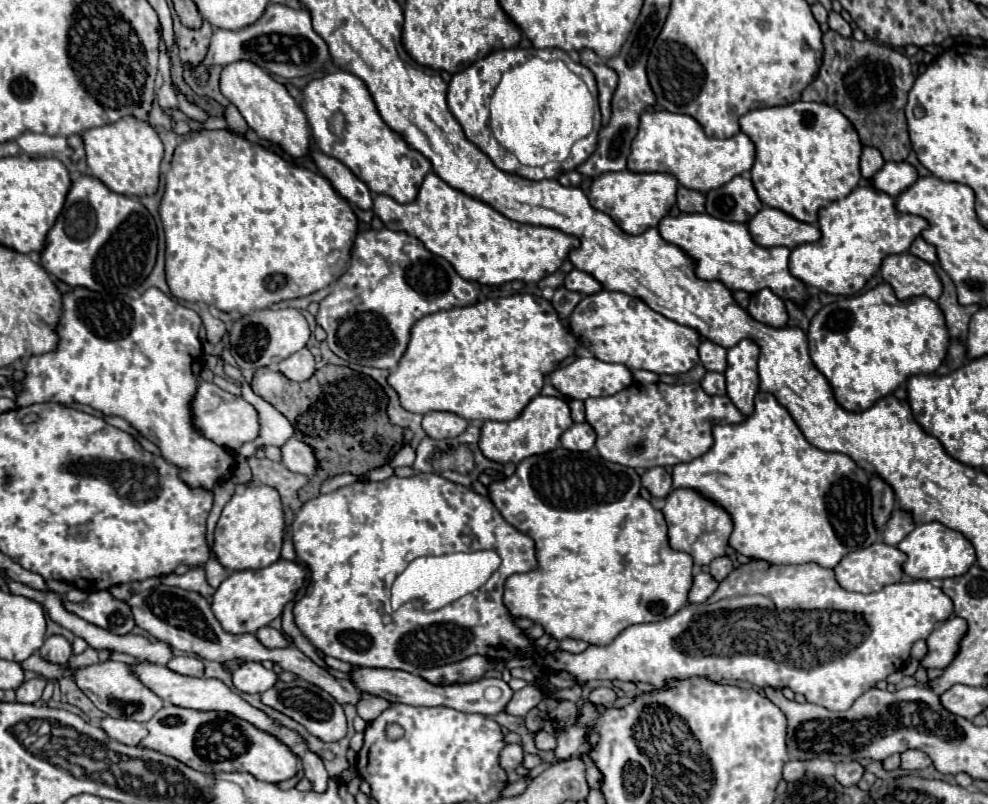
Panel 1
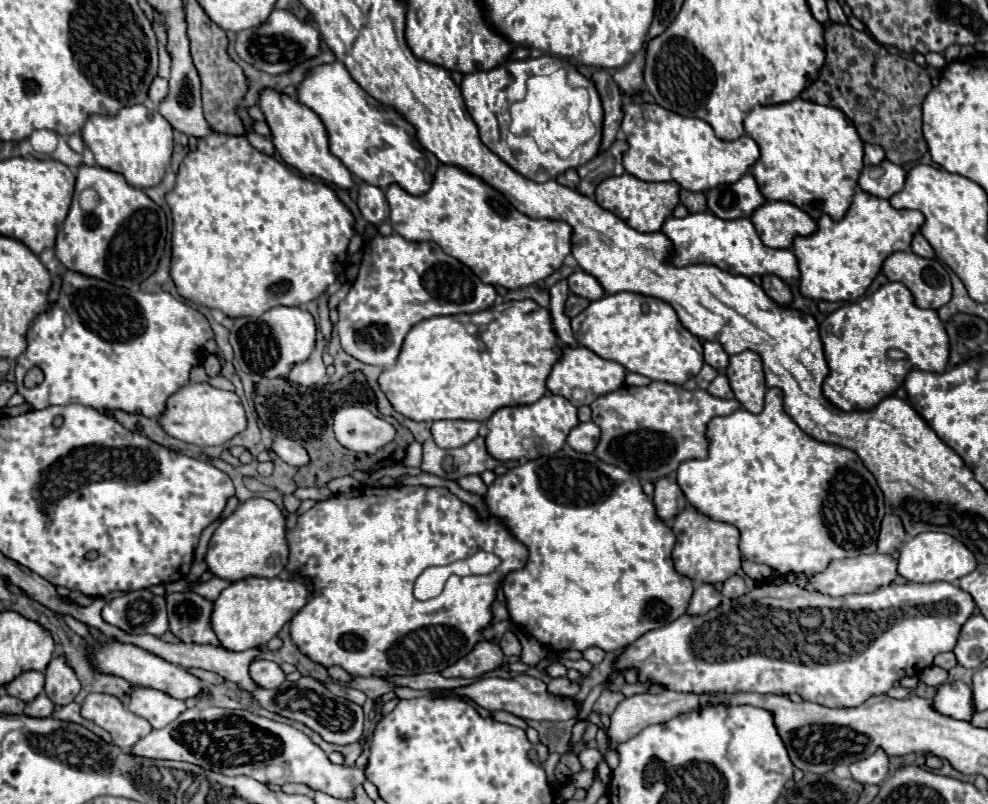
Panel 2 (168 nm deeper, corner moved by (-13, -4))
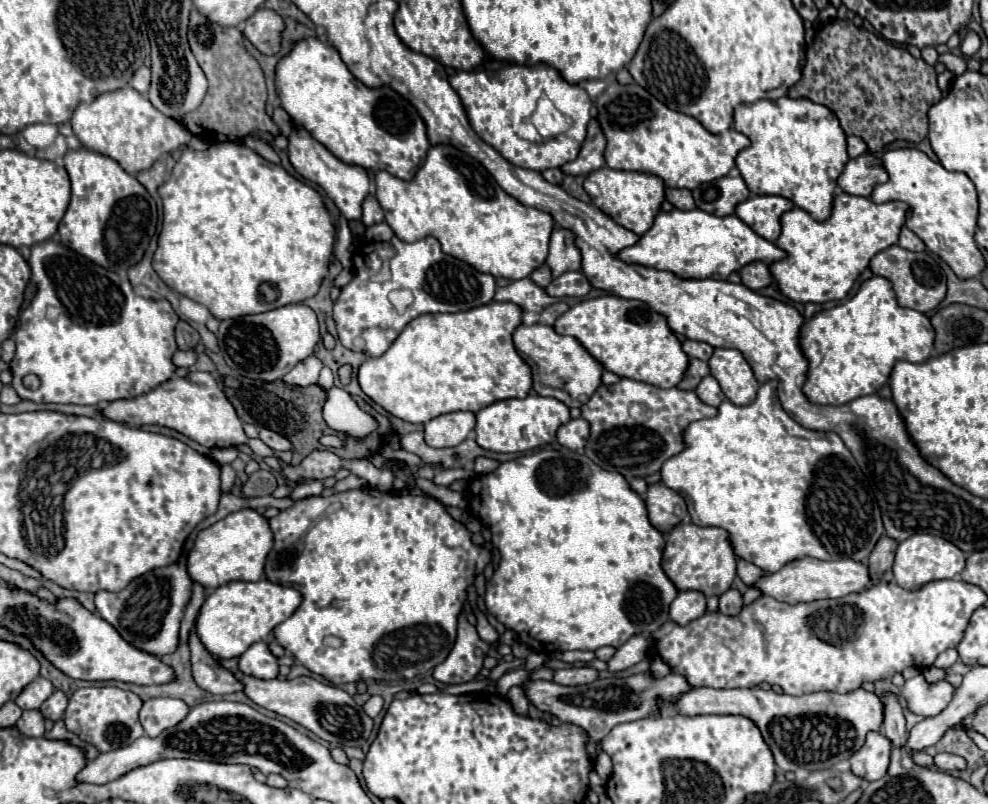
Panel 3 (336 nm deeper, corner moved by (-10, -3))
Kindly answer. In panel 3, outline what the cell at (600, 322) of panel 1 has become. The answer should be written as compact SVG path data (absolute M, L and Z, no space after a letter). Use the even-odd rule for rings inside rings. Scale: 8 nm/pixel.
M603 294L599 298L587 298L575 304L573 308L569 308L565 314L561 314L555 320L553 328L557 334L573 336L603 366L603 370L613 372L619 378L631 378L637 382L653 384L657 388L673 388L683 380L685 368L689 364L689 356L685 356L681 342L667 326L667 320L639 300L625 300L613 294Z

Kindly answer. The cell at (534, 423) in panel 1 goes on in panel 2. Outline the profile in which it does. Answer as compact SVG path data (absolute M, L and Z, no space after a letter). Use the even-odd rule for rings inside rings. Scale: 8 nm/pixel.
M544 395L532 405L518 407L502 407L498 409L488 425L490 433L486 435L488 453L498 461L520 461L520 459L536 459L548 453L558 453L568 433L578 425L578 409L560 395Z

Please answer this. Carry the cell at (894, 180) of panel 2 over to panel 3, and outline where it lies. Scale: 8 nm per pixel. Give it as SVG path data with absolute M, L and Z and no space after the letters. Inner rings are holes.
M871 154L851 158L845 164L843 174L837 178L837 186L855 196L869 196L873 186L881 182L887 182L887 172Z

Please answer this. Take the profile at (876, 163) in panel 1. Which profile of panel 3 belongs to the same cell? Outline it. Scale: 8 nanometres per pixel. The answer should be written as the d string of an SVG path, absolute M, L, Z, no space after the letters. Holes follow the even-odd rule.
M847 136L847 154L851 158L857 158L857 156L861 156L865 152L867 152L867 146L859 136Z

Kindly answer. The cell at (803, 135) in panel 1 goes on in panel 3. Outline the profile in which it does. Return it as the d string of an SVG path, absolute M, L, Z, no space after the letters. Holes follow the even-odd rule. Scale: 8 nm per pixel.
M787 96L737 104L733 128L751 140L749 148L743 148L735 158L735 166L751 194L777 194L809 212L815 220L829 218L837 178L849 160L845 132L829 108Z

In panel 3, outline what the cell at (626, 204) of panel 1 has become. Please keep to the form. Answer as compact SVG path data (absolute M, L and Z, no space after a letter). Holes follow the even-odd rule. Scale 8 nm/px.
M607 166L595 172L589 172L589 176L583 182L583 188L591 196L595 208L599 208L607 216L611 216L619 226L635 232L637 236L645 234L651 228L659 212L659 206L665 200L663 196L665 186L661 178L647 172L625 172L625 170L613 170Z

